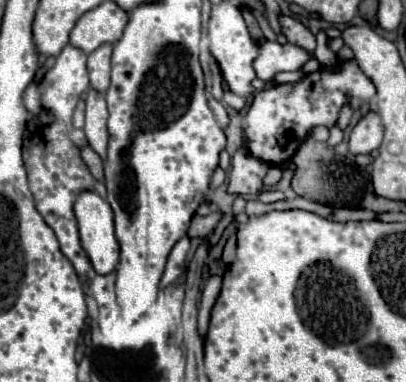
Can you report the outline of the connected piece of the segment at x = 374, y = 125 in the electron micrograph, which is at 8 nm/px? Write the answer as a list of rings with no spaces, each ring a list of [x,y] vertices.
[[[369,111],[351,131],[349,135],[349,149],[353,155],[359,153],[373,153],[383,139],[383,123],[375,111]]]

